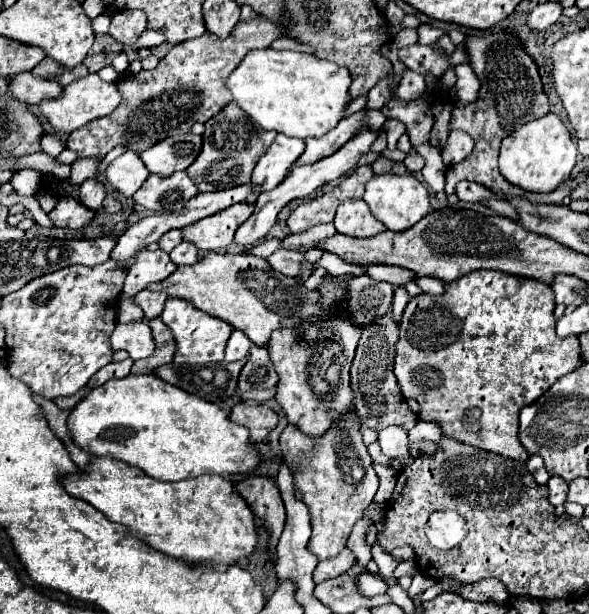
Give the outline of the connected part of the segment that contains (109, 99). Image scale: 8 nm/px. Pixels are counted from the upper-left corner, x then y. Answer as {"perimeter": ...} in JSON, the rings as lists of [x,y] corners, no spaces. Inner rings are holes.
{"perimeter":[[[89,74],[81,80],[75,80],[73,84],[65,86],[65,92],[59,100],[45,100],[45,104],[41,104],[39,108],[57,132],[71,134],[73,130],[85,126],[87,122],[91,122],[95,118],[109,116],[119,104],[121,104],[121,92],[117,90],[117,84],[107,84],[99,78],[99,74]]]}

